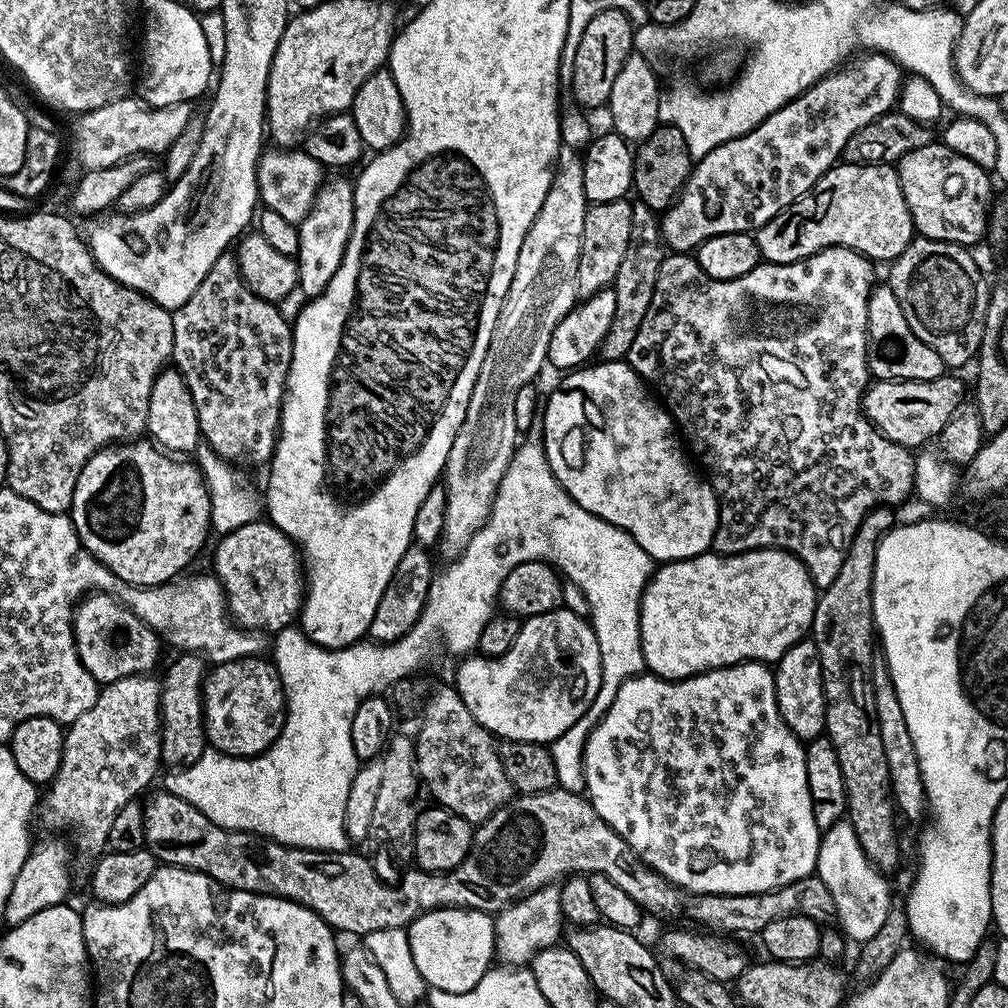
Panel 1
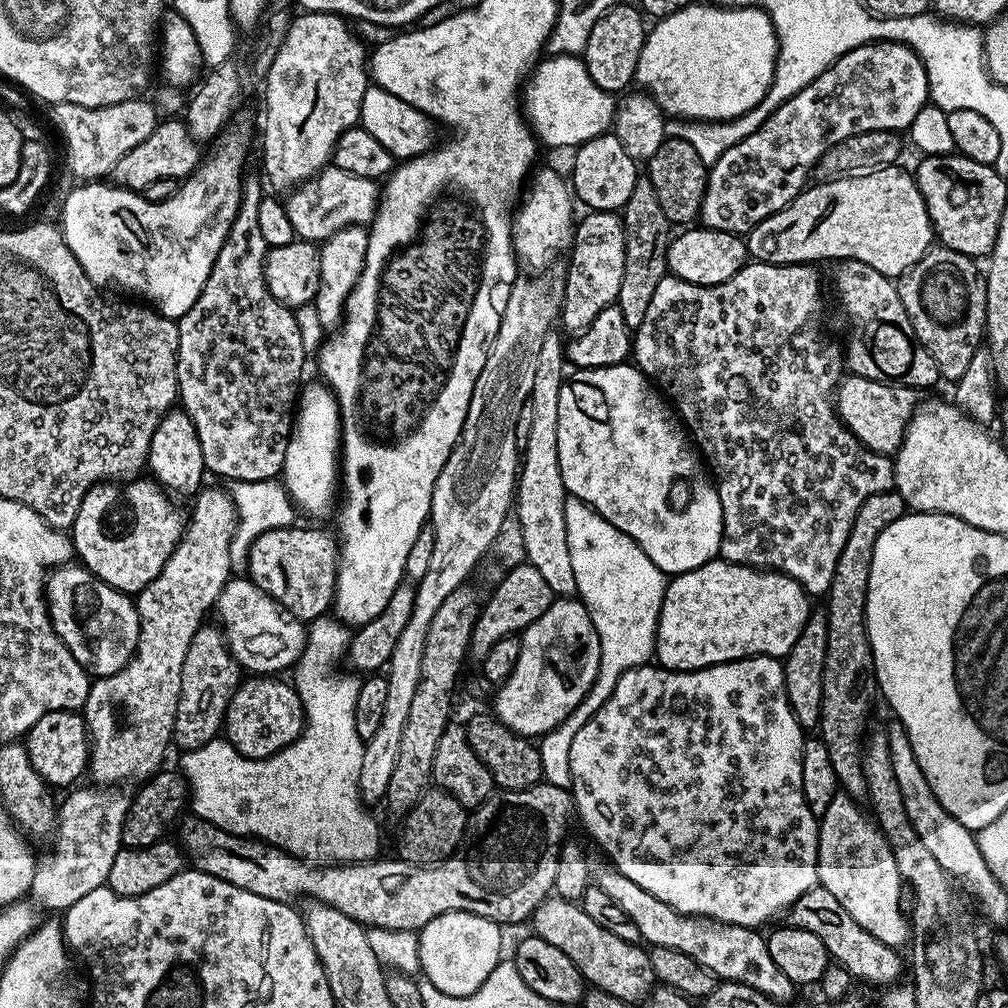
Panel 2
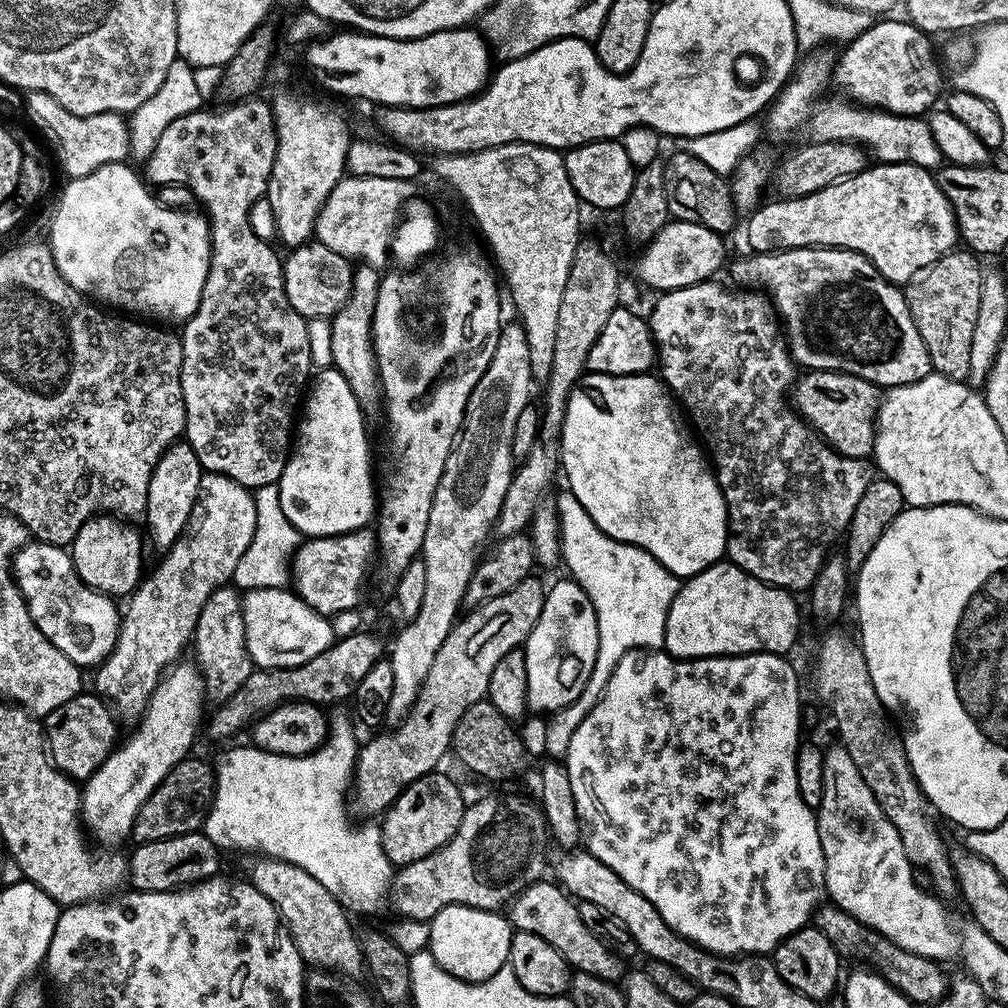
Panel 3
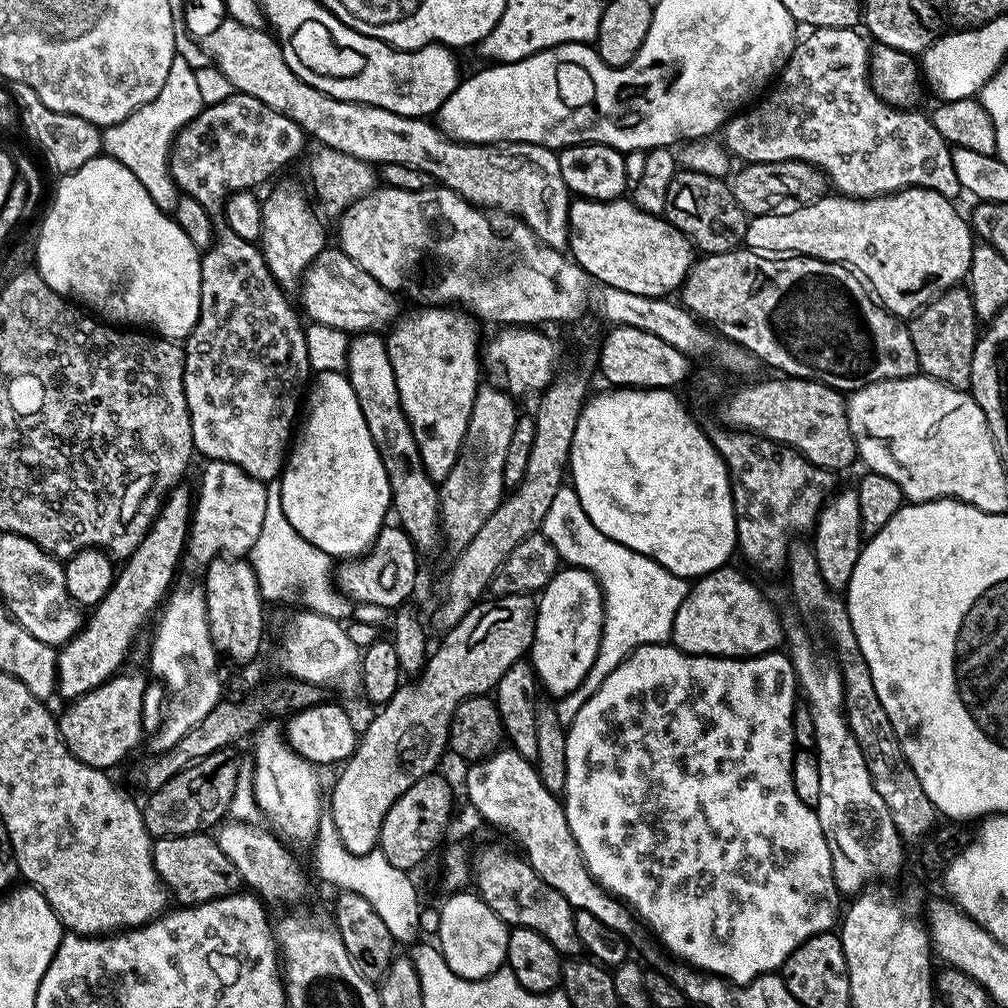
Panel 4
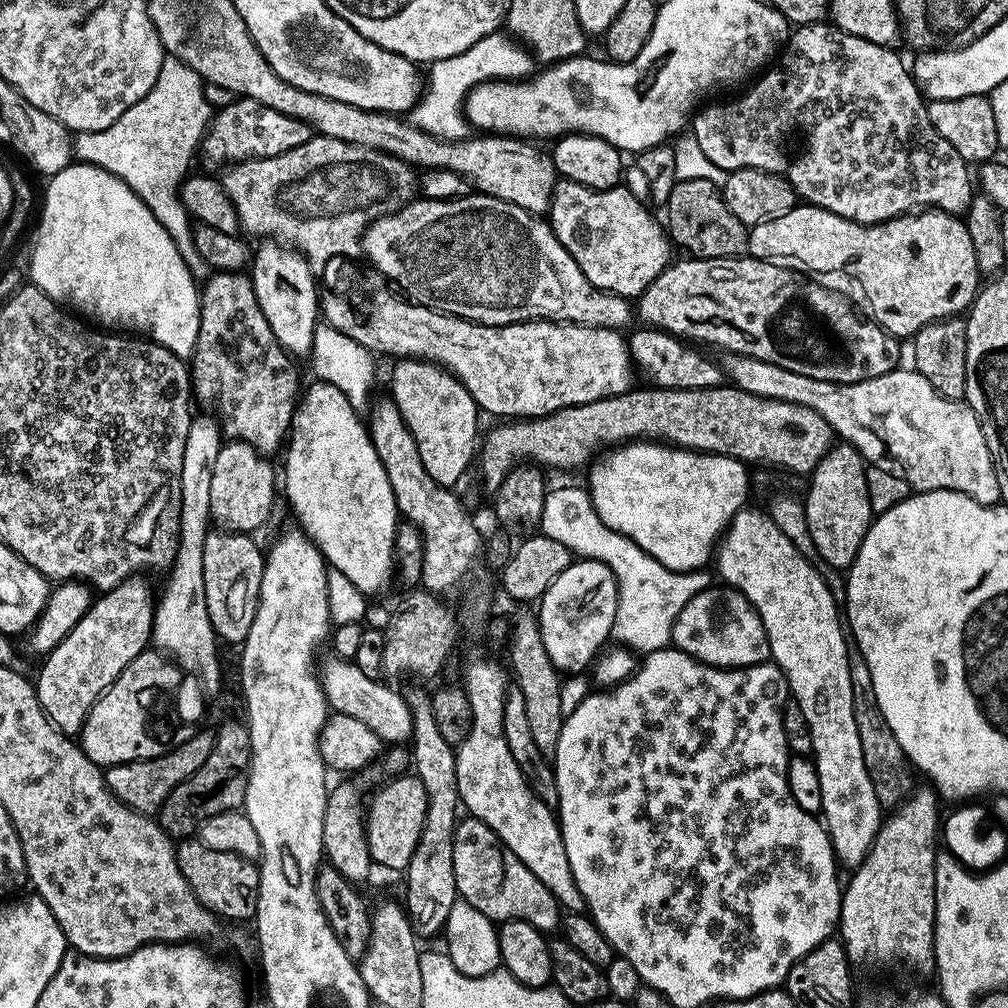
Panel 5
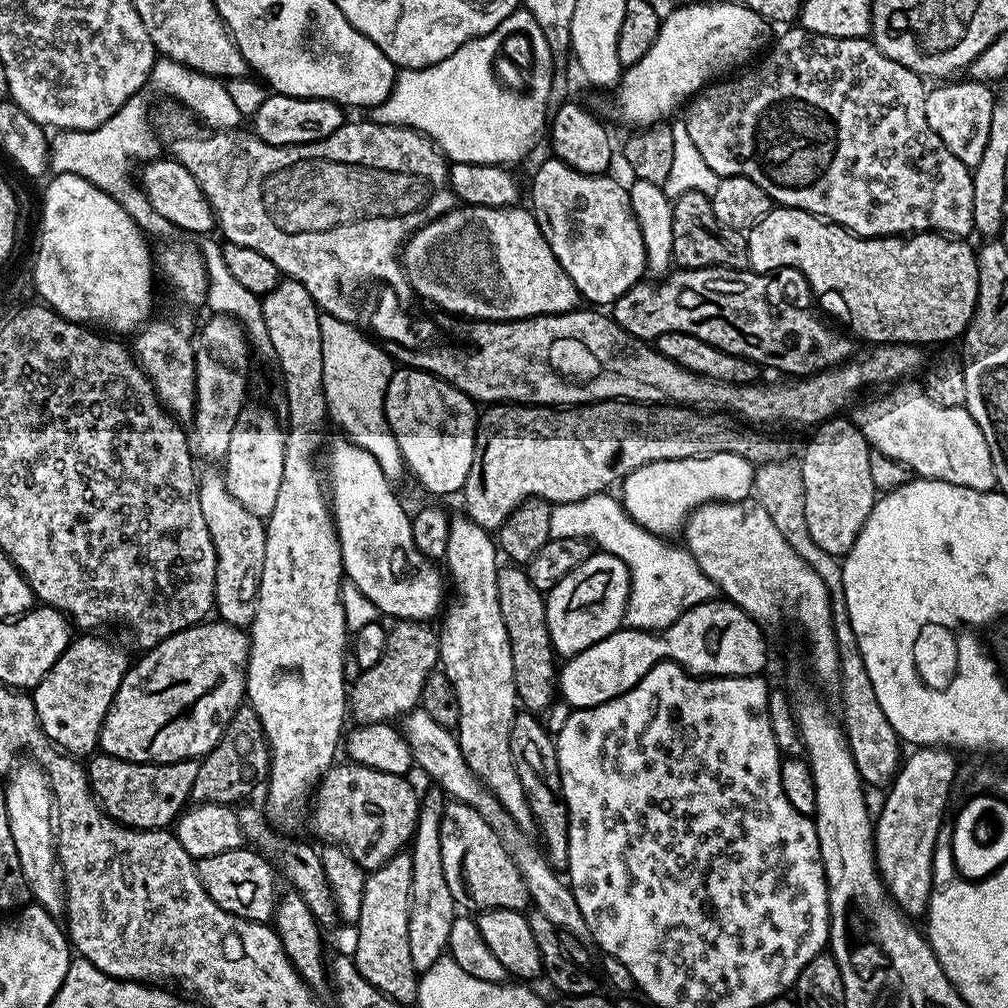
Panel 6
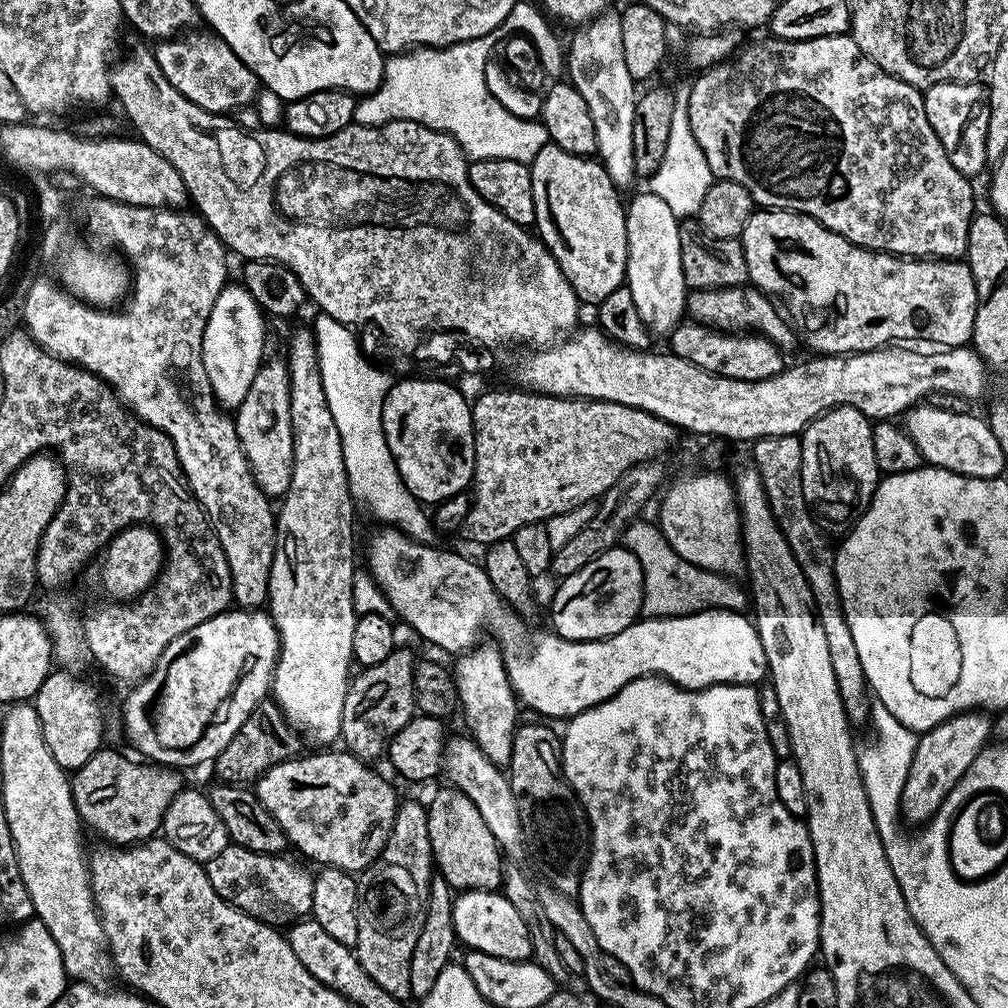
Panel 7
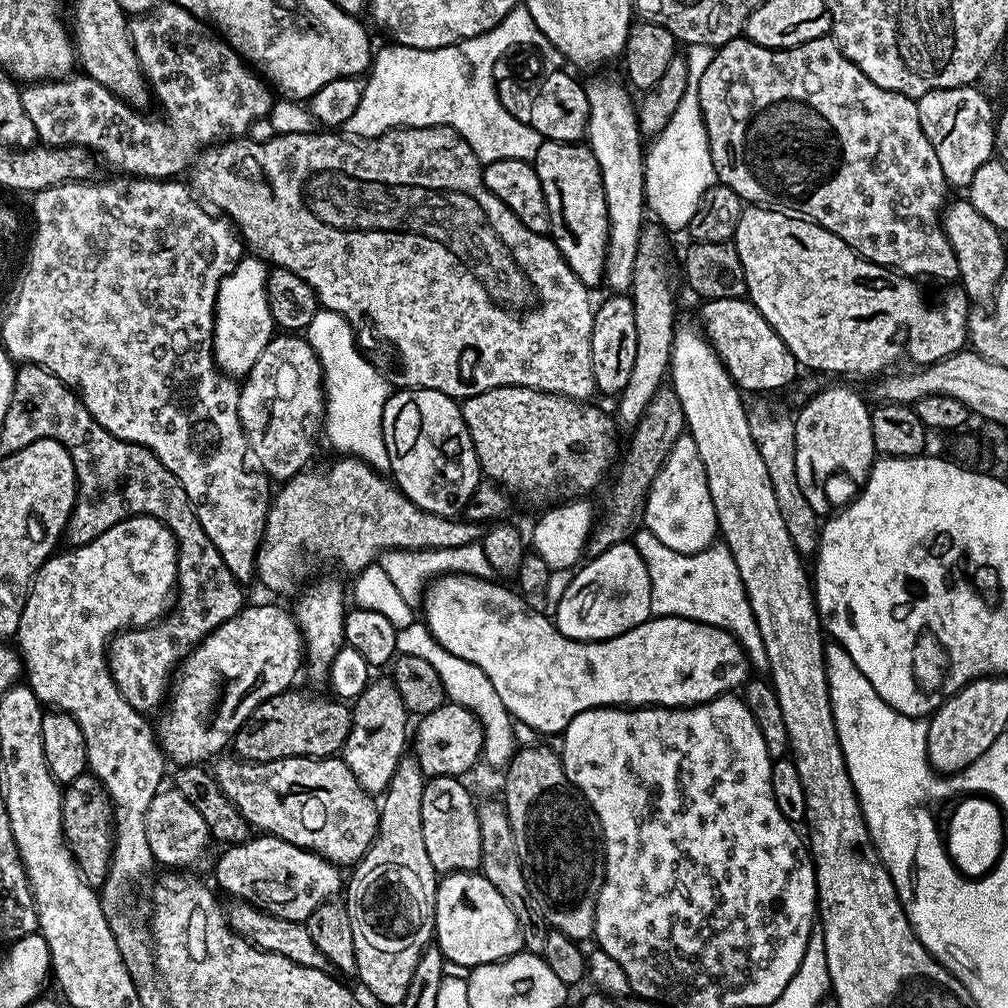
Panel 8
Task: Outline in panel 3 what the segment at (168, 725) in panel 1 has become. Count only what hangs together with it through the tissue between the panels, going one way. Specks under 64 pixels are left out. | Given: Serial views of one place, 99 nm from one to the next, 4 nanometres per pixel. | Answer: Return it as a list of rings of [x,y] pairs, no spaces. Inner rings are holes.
[[[225,586],[214,590],[198,614],[196,629],[190,641],[191,651],[196,651],[194,663],[204,676],[204,694],[209,701],[230,699],[250,678],[254,665],[246,650],[246,626],[242,616],[242,596],[235,587]]]

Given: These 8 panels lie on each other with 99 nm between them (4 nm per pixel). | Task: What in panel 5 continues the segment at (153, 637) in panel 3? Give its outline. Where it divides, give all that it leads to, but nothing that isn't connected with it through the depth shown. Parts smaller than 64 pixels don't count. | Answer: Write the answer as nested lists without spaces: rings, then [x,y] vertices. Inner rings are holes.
[[[233,440],[225,443],[218,454],[218,462],[214,462],[214,475],[210,478],[210,510],[212,520],[217,525],[223,526],[230,532],[255,533],[255,528],[260,528],[268,520],[272,512],[272,503],[278,500],[278,472],[272,469],[272,464],[267,455],[262,454],[256,448]]]

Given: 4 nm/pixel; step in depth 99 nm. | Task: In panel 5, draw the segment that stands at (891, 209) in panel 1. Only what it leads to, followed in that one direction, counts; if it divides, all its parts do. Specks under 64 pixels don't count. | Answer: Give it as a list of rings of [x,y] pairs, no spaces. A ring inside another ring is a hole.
[[[804,202],[792,208],[790,214],[782,214],[782,218],[751,225],[747,255],[773,262],[797,260],[805,264],[800,266],[812,274],[840,272],[845,268],[860,283],[876,323],[897,338],[911,338],[930,322],[956,318],[967,313],[982,284],[982,273],[974,258],[974,246],[970,242],[970,230],[959,215],[941,212],[939,208],[895,216],[893,220],[881,224],[859,224]]]

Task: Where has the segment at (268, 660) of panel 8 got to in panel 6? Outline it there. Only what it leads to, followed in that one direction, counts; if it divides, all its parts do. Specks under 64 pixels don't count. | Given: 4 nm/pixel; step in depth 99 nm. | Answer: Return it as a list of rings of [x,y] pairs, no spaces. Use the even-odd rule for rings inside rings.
[[[201,622],[193,624],[191,628],[182,630],[162,642],[158,642],[154,647],[147,649],[143,653],[144,657],[140,661],[133,663],[128,669],[128,673],[122,678],[114,698],[110,702],[110,710],[102,722],[100,731],[99,751],[105,756],[122,758],[130,762],[139,764],[169,764],[189,758],[203,758],[206,753],[216,745],[224,736],[224,728],[234,718],[234,714],[242,707],[246,700],[246,677],[248,674],[248,642],[249,633],[242,628],[235,628],[233,624],[223,622]]]

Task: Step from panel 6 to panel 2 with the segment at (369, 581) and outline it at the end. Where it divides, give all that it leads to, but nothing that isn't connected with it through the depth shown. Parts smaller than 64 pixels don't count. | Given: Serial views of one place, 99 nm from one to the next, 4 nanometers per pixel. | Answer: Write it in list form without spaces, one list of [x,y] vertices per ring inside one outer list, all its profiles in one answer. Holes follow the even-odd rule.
[[[323,382],[305,383],[298,393],[292,433],[288,435],[282,483],[293,505],[308,516],[333,515],[338,504],[340,471],[340,406]]]

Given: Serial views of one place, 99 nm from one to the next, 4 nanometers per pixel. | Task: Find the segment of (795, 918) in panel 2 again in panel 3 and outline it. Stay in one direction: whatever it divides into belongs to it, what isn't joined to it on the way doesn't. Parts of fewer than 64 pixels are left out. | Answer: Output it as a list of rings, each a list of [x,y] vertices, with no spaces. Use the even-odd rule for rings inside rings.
[[[828,902],[816,909],[814,913],[815,927],[819,928],[841,957],[865,956],[867,963],[875,971],[883,976],[886,982],[890,982],[913,1005],[928,1004],[934,1006],[946,995],[950,987],[949,973],[944,973],[937,961],[926,958],[922,954],[914,954],[910,950],[902,950],[894,942],[890,942],[884,936],[872,935],[869,929],[859,924],[848,912],[844,912],[835,904]]]

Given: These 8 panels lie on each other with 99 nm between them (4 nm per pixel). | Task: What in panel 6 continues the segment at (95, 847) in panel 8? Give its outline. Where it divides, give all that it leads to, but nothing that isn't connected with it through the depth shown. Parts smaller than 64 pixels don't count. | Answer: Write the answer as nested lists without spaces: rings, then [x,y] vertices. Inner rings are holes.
[[[96,754],[87,761],[86,767],[93,796],[99,800],[101,808],[119,824],[127,828],[167,829],[189,803],[194,778],[198,778],[199,765],[200,760],[196,758],[169,764],[139,764]]]

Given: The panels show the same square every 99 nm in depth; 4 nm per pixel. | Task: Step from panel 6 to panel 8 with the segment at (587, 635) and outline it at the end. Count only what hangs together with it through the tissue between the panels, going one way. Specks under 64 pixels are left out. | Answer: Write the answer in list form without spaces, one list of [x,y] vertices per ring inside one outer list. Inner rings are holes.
[[[635,543],[615,544],[587,562],[575,569],[576,577],[565,586],[556,604],[554,623],[560,633],[571,640],[609,640],[650,619],[650,574]]]

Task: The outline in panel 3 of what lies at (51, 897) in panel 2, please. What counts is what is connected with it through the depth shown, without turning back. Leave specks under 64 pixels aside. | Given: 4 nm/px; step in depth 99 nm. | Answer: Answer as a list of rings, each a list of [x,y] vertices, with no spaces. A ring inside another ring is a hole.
[[[177,662],[167,669],[165,675],[161,676],[154,694],[150,698],[148,708],[143,716],[140,717],[136,728],[132,732],[132,737],[121,743],[115,750],[109,752],[107,758],[98,766],[94,775],[89,776],[82,784],[82,795],[80,797],[80,810],[82,813],[82,824],[89,833],[92,832],[100,840],[105,840],[105,845],[114,846],[118,840],[125,840],[132,831],[132,823],[146,798],[178,766],[178,762],[189,759],[192,743],[196,740],[196,731],[201,731],[202,720],[200,724],[200,715],[204,712],[206,697],[204,694],[204,676],[195,663]]]

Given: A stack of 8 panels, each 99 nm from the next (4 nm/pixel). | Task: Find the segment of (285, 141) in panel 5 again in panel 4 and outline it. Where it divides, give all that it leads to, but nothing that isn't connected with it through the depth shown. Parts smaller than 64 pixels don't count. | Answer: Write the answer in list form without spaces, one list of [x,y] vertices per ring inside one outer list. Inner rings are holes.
[[[236,92],[230,98],[226,98],[217,104],[209,104],[202,108],[201,112],[193,118],[179,133],[172,142],[171,156],[169,158],[169,170],[172,173],[173,182],[183,195],[190,198],[198,198],[198,202],[202,202],[202,206],[210,214],[216,214],[223,209],[224,201],[235,192],[247,192],[249,190],[259,189],[259,184],[264,184],[279,168],[284,168],[300,151],[304,148],[306,137],[304,131],[298,126],[298,122],[290,122],[290,118],[286,118],[286,114],[278,114],[278,110],[270,110],[270,106],[266,106],[266,102],[258,102],[258,98],[250,98],[246,94]]]

